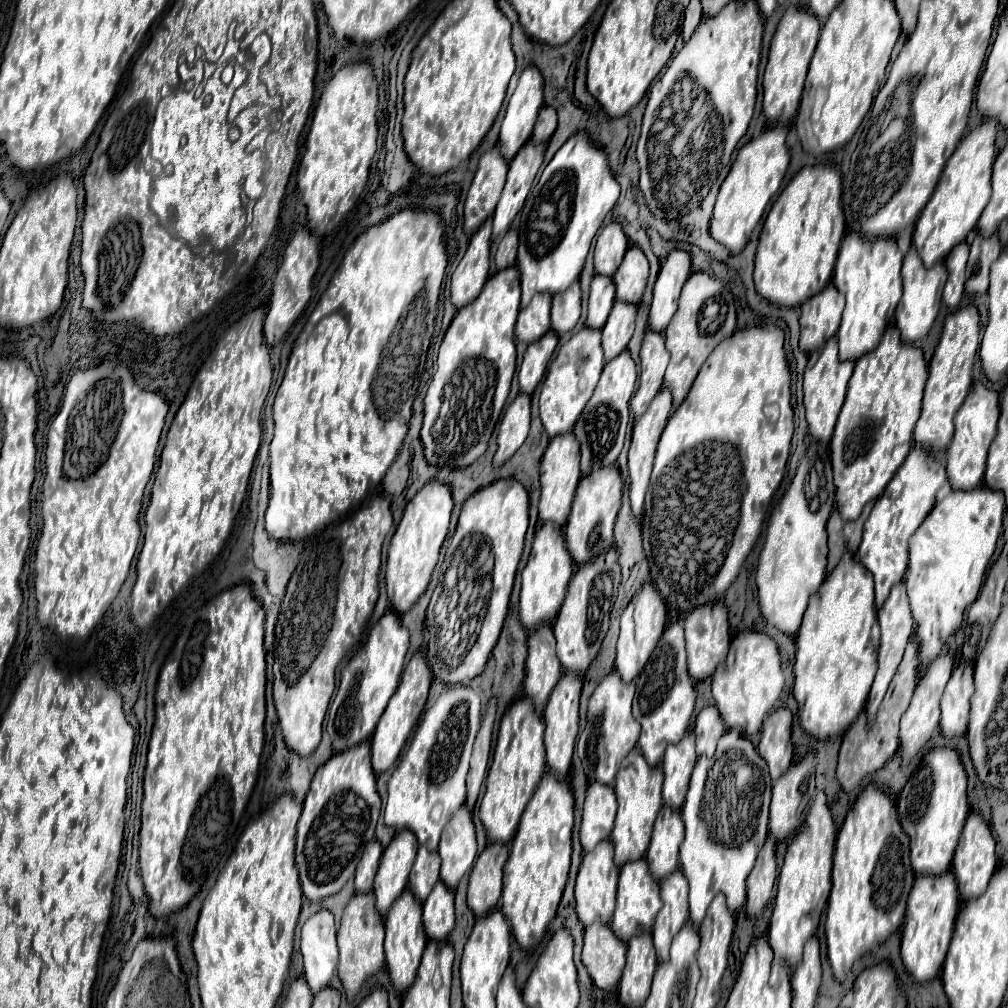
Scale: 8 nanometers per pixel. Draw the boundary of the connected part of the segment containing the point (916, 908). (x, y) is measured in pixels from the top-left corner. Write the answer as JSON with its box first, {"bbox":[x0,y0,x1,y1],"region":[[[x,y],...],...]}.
{"bbox":[900,871,958,983],"region":[[[946,871],[942,875],[918,875],[914,879],[906,905],[900,955],[906,971],[916,979],[916,983],[934,979],[936,973],[942,969],[948,943],[954,931],[956,913],[958,913],[958,891],[956,891],[956,879],[952,879],[952,871]]]}

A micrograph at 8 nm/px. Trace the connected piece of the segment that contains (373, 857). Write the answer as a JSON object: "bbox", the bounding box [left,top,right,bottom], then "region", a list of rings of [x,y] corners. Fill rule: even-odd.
{"bbox":[354,839,382,893],"region":[[[374,839],[370,843],[366,843],[364,853],[356,865],[356,875],[354,875],[354,885],[356,885],[356,893],[364,893],[364,891],[372,891],[372,881],[374,875],[378,871],[378,861],[382,855],[382,845]]]}

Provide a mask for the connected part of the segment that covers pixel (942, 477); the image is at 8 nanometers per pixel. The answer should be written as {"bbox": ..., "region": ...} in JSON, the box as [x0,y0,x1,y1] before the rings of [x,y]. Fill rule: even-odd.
{"bbox":[856,445,946,609],"region":[[[914,445],[902,467],[896,471],[894,479],[886,485],[884,493],[878,497],[870,517],[864,523],[862,543],[856,551],[858,561],[874,575],[876,607],[880,609],[888,591],[894,583],[900,583],[908,567],[908,539],[914,535],[918,525],[930,513],[936,501],[936,491],[946,483],[946,471],[942,459],[930,453],[922,445]]]}

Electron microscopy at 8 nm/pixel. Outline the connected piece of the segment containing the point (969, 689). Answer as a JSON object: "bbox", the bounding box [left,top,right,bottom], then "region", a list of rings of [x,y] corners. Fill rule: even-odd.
{"bbox":[940,663,974,737],"region":[[[960,663],[944,689],[940,701],[940,729],[946,737],[958,737],[968,729],[968,711],[970,711],[970,697],[974,693],[972,681],[972,665]]]}

